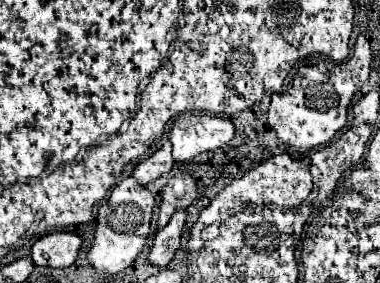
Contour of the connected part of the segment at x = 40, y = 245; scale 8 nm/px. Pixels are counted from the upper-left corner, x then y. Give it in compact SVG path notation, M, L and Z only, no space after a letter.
M56 231L42 239L38 239L32 247L32 259L40 267L70 267L80 249L84 239L78 233L70 231Z

